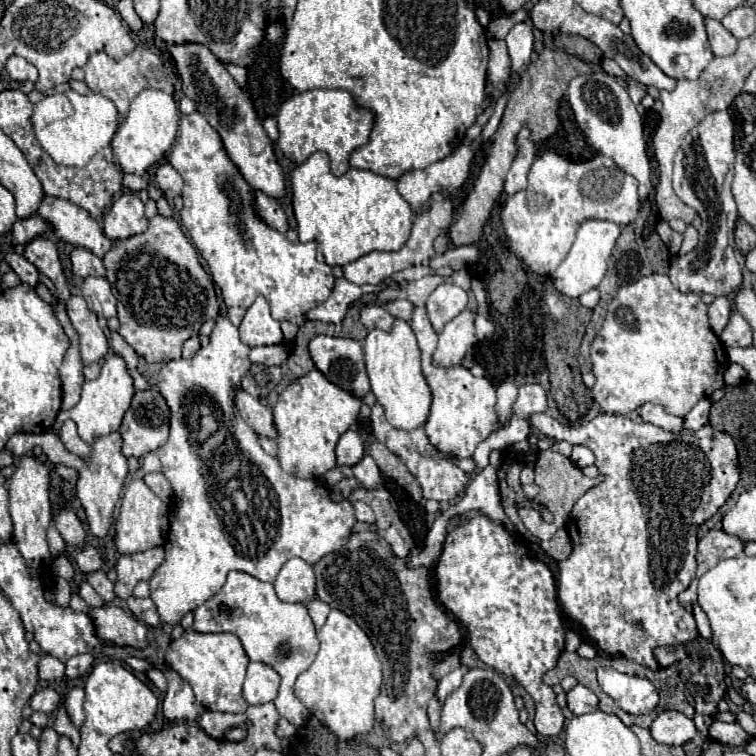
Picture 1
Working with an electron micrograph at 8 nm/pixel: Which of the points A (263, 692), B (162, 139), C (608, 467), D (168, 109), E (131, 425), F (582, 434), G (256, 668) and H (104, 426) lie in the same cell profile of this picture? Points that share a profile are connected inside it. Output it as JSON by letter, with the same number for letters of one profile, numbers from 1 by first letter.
{"A":1,"B":2,"C":3,"D":2,"E":4,"F":3,"G":1,"H":5}

